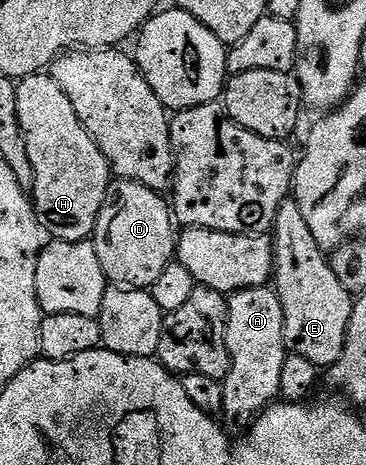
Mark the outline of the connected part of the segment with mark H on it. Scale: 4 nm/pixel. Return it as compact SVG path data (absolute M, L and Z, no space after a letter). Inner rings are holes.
M48 74L26 76L16 84L18 122L26 138L26 154L34 166L30 199L45 233L54 240L78 242L95 233L96 219L114 173L94 138L82 126L70 98Z

